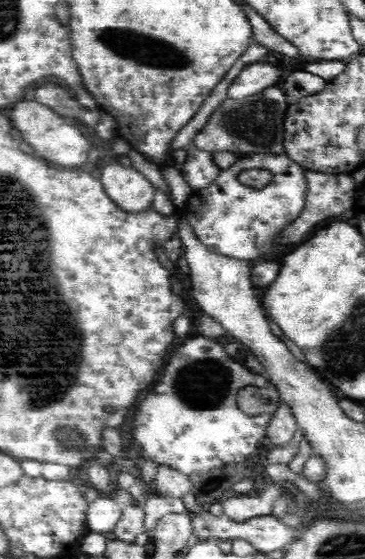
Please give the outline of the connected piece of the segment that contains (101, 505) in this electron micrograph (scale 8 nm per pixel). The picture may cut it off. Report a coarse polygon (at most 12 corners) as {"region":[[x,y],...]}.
{"region":[[111,494],[88,505],[90,532],[110,534],[123,507]]}

